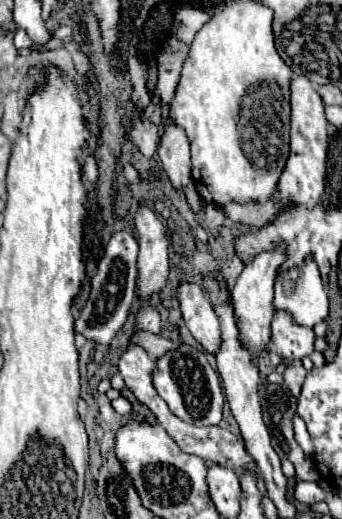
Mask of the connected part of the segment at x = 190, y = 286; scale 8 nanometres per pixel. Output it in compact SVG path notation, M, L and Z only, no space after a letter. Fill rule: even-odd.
M183 283L179 287L179 303L187 329L201 343L201 347L217 355L217 345L221 345L221 329L217 325L217 315L205 297L203 289L195 283Z

